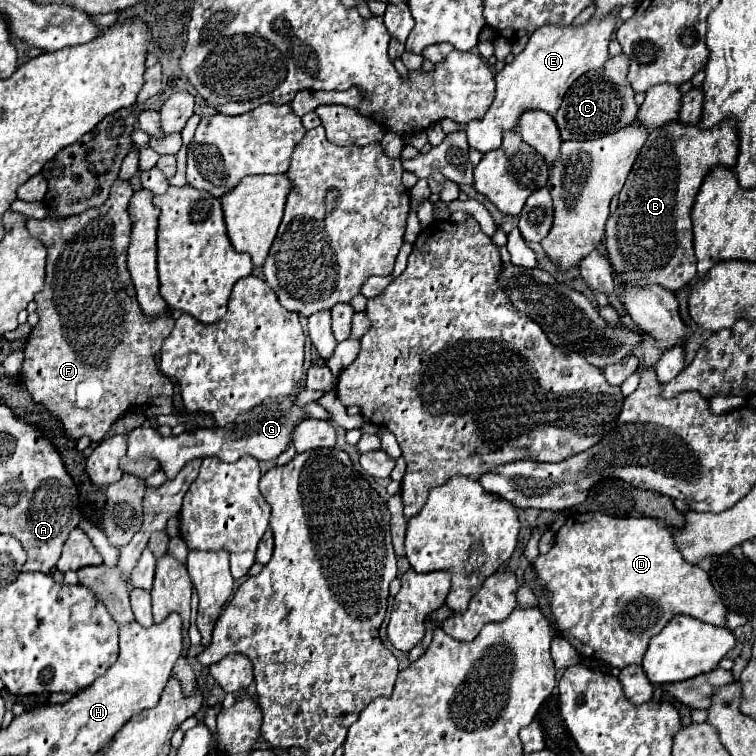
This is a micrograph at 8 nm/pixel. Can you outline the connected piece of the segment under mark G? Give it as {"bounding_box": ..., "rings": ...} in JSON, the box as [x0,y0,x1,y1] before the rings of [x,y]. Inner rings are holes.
{"bounding_box":[127,381,307,481],"rings":[[[299,381],[293,389],[291,395],[277,397],[277,399],[265,399],[261,405],[247,413],[239,413],[239,425],[237,421],[231,425],[225,425],[223,429],[197,429],[191,433],[181,433],[177,437],[161,437],[155,429],[151,427],[139,427],[129,433],[129,449],[127,457],[129,459],[140,459],[145,456],[157,457],[161,461],[161,467],[167,475],[167,481],[175,479],[175,475],[183,469],[185,463],[197,459],[197,457],[219,457],[225,463],[233,463],[243,455],[251,455],[259,461],[273,461],[277,459],[293,441],[293,427],[301,421],[307,419],[305,407],[297,407],[297,395],[305,391],[305,383]]]}

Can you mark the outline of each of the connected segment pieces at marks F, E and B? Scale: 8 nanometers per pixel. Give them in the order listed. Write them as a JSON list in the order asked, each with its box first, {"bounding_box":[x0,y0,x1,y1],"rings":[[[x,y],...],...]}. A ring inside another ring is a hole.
[{"bounding_box":[21,179,175,441],"rings":[[[117,179],[111,187],[109,199],[101,207],[87,209],[69,217],[59,217],[55,209],[49,209],[45,219],[27,221],[29,233],[45,243],[49,257],[45,285],[35,295],[39,323],[27,337],[21,377],[33,401],[43,403],[53,415],[57,415],[63,421],[65,435],[73,439],[87,435],[93,441],[101,441],[109,427],[129,407],[141,407],[151,401],[151,397],[173,395],[173,381],[159,371],[155,357],[163,345],[163,339],[171,333],[175,319],[171,315],[147,317],[137,303],[133,281],[125,263],[131,219],[127,209],[119,209],[127,207],[129,199],[131,183]]]},{"bounding_box":[467,11,619,153],"rings":[[[615,11],[607,13],[607,17],[589,19],[583,25],[545,25],[543,29],[537,29],[527,47],[503,67],[503,71],[497,73],[497,91],[491,107],[483,115],[483,119],[473,121],[467,125],[467,139],[469,145],[479,149],[481,153],[487,153],[491,149],[501,147],[503,131],[515,129],[519,115],[525,109],[543,109],[547,113],[555,113],[563,101],[563,95],[571,87],[571,83],[587,73],[589,69],[597,69],[605,65],[609,59],[609,41],[613,37],[613,31],[617,29],[619,17]]]},{"bounding_box":[605,121,739,293],"rings":[[[675,121],[649,133],[619,193],[619,207],[607,219],[605,249],[615,285],[659,283],[675,293],[691,283],[697,275],[689,215],[695,195],[707,173],[717,165],[735,167],[737,149],[739,141],[733,121],[707,131],[699,125],[677,125]]]}]

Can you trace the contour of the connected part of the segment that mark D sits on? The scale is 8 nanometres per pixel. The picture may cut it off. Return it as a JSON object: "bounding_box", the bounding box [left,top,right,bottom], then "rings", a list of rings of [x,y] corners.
{"bounding_box":[517,512,727,669],"rings":[[[601,512],[575,513],[557,531],[551,551],[539,555],[531,569],[535,571],[535,581],[533,585],[519,585],[517,605],[525,609],[537,605],[535,587],[545,587],[551,593],[549,607],[553,623],[561,631],[563,639],[567,639],[579,655],[597,659],[605,665],[613,665],[619,669],[627,665],[641,665],[651,637],[661,633],[661,629],[679,613],[717,627],[725,627],[727,609],[719,599],[715,587],[711,585],[707,571],[703,571],[699,565],[687,563],[675,547],[673,531],[663,521],[651,517],[633,519],[609,517]]]}

